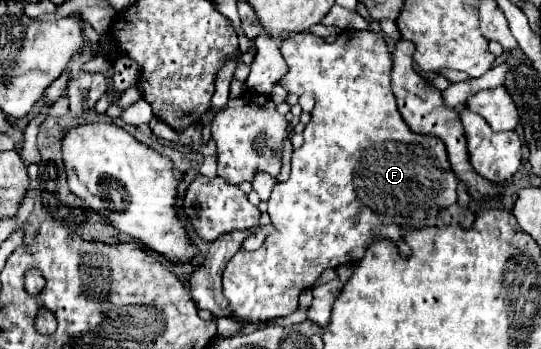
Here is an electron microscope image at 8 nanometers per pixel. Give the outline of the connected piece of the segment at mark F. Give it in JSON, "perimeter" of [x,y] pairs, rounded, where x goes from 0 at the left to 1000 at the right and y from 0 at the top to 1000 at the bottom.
{"perimeter":[[[636,86],[632,97],[621,103],[617,120],[603,120],[588,103],[577,103],[573,92],[558,92],[547,97],[532,115],[525,115],[518,126],[518,149],[532,183],[532,206],[529,218],[518,229],[518,246],[532,264],[543,269],[577,269],[584,281],[584,304],[577,315],[577,344],[566,355],[562,367],[562,413],[543,430],[540,441],[540,504],[529,521],[518,521],[506,544],[503,562],[495,573],[495,613],[503,619],[503,642],[510,653],[510,670],[495,670],[488,699],[470,716],[470,722],[440,722],[418,762],[414,774],[414,848],[429,883],[429,917],[451,928],[451,923],[488,923],[488,917],[506,917],[518,905],[532,905],[547,888],[551,877],[551,842],[569,825],[595,774],[603,768],[625,768],[632,756],[658,756],[658,745],[665,745],[665,734],[673,734],[673,711],[680,705],[680,682],[684,676],[710,676],[710,682],[725,682],[725,693],[739,699],[739,722],[747,722],[754,734],[754,705],[743,693],[743,659],[750,653],[784,653],[784,648],[802,648],[806,642],[806,613],[810,602],[832,590],[843,579],[843,499],[832,481],[828,447],[824,447],[824,424],[821,413],[813,413],[813,401],[795,395],[795,390],[776,390],[765,384],[743,344],[736,309],[732,309],[732,281],[721,258],[721,195],[725,195],[725,172],[721,172],[721,149],[713,138],[713,120],[706,109],[706,97],[695,92],[680,92],[680,86]]]}

